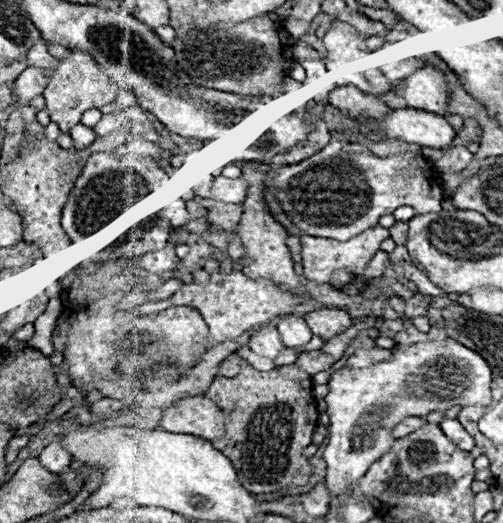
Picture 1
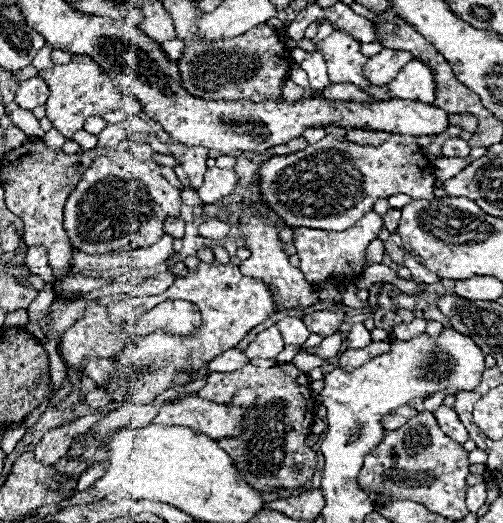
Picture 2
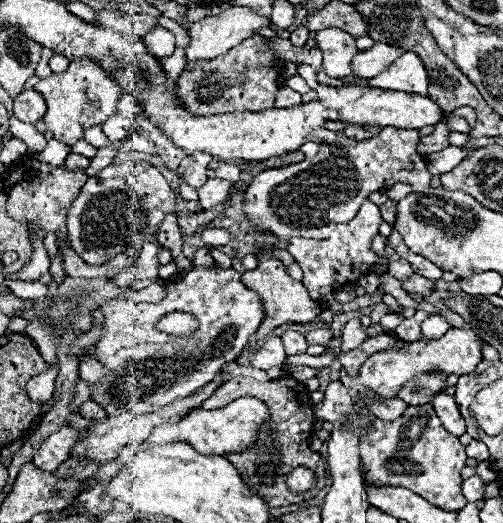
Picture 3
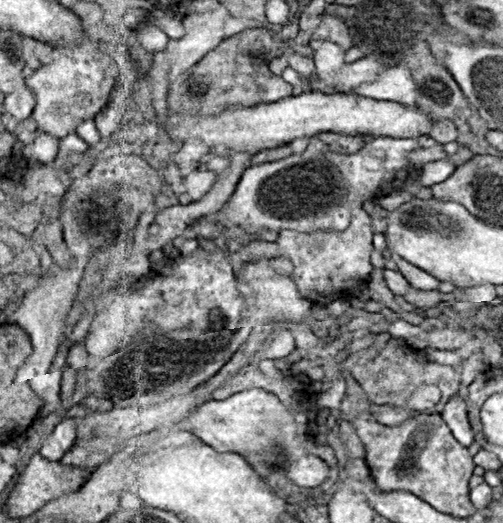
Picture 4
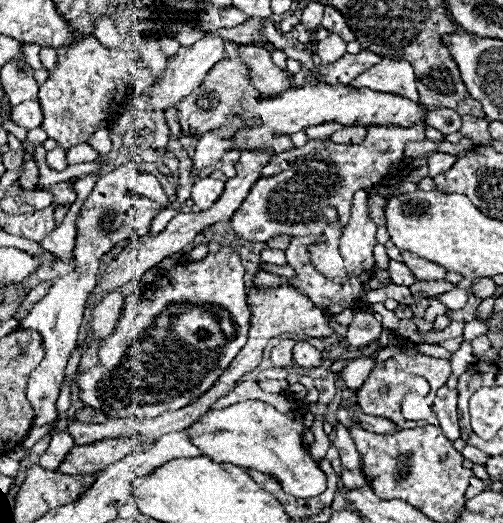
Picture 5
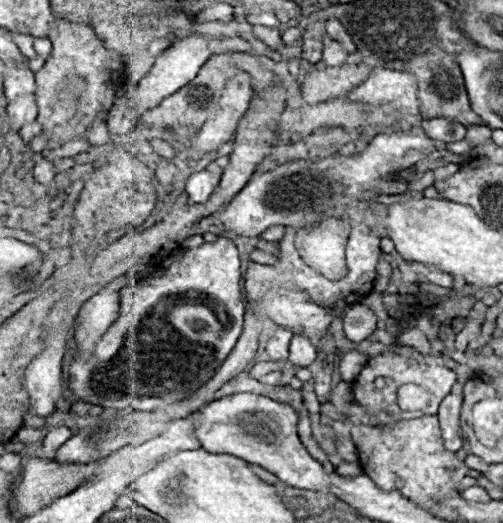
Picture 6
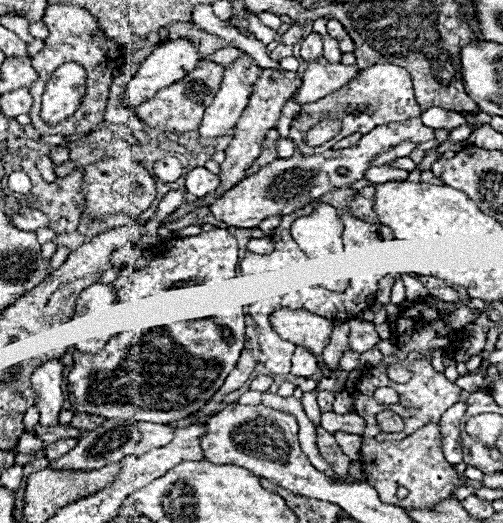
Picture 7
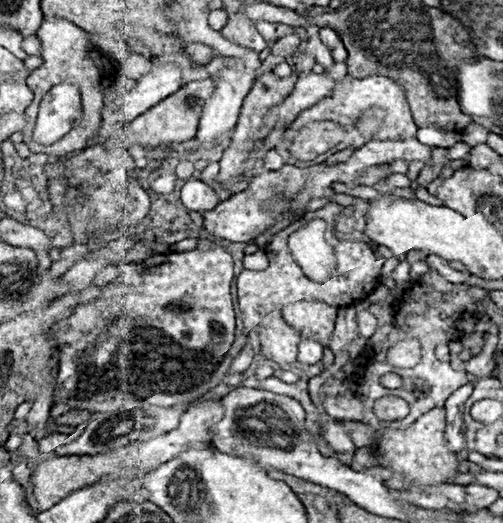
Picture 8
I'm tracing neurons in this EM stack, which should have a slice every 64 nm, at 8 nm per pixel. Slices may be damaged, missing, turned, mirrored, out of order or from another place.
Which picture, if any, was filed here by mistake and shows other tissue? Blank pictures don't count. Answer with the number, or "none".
none

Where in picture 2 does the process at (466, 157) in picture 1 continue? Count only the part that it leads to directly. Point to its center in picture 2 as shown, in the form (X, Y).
(455, 147)

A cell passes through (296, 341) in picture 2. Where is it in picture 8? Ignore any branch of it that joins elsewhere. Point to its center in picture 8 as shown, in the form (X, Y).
(310, 353)

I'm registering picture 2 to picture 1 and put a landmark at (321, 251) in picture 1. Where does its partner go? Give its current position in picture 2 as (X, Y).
(316, 242)

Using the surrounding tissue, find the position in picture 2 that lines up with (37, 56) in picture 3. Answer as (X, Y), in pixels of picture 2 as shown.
(36, 47)

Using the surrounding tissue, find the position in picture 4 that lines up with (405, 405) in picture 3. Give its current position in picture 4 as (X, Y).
(414, 413)

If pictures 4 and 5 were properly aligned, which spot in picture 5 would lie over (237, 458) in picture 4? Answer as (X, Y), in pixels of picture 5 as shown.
(233, 468)

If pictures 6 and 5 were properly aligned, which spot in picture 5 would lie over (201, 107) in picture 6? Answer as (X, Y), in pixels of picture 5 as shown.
(205, 116)

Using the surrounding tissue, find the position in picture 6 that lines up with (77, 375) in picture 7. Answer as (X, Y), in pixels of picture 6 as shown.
(75, 366)

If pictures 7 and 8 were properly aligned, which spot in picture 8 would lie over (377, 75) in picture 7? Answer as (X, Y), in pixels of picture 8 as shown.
(371, 86)

